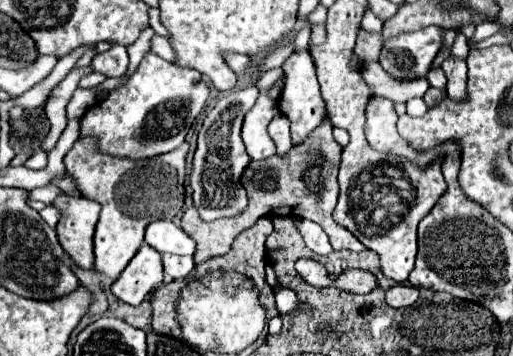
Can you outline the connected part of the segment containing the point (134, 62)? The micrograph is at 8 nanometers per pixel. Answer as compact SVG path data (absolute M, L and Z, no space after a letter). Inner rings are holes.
M151 27L145 29L143 35L139 35L139 39L127 47L127 53L129 53L129 69L127 69L127 77L131 77L139 65L139 61L143 59L143 55L147 53L147 49L151 47L151 37L155 35L155 31Z

